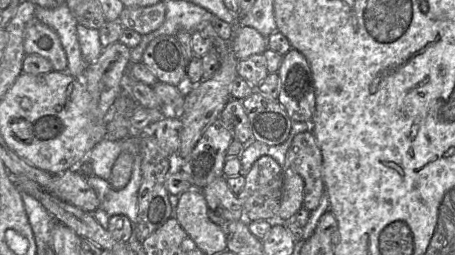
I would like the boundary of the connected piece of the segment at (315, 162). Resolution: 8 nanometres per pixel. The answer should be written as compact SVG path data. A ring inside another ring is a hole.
M311 131L301 132L294 137L286 154L286 168L297 173L304 181L303 207L309 211L315 210L325 190L322 176L322 154Z

